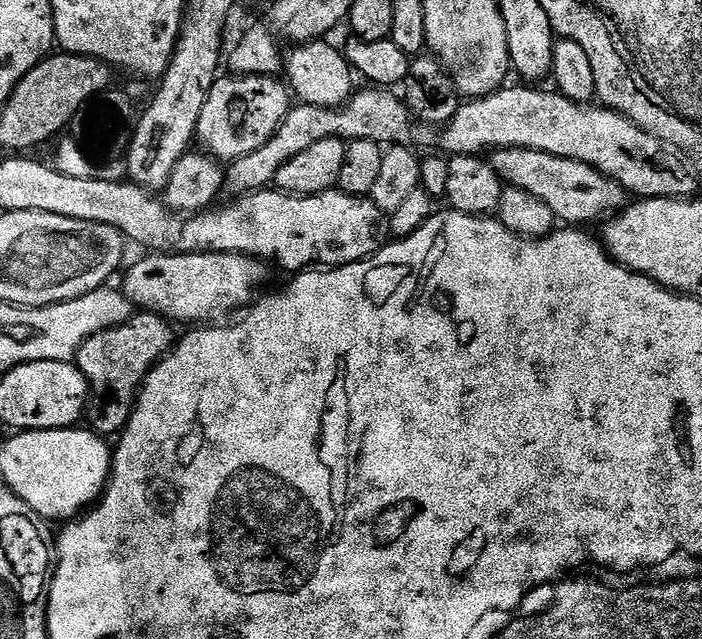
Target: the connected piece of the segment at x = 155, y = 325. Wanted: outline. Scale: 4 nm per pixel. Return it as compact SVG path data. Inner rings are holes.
M140 310L126 322L102 330L82 342L74 363L88 380L86 424L96 435L112 438L127 428L148 371L172 350L172 328L163 316Z

